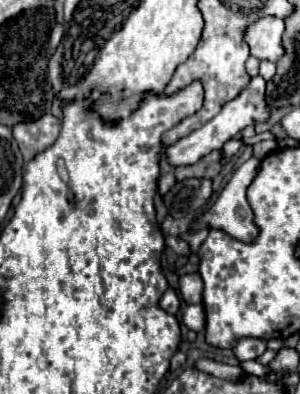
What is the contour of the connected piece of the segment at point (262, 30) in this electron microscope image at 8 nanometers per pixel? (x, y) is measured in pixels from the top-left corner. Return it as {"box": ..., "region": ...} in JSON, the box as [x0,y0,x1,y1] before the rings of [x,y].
{"box":[246,16,284,62],"region":[[[266,16],[258,22],[246,26],[246,44],[250,46],[250,54],[260,60],[276,62],[282,54],[282,34],[284,34],[284,20]]]}

